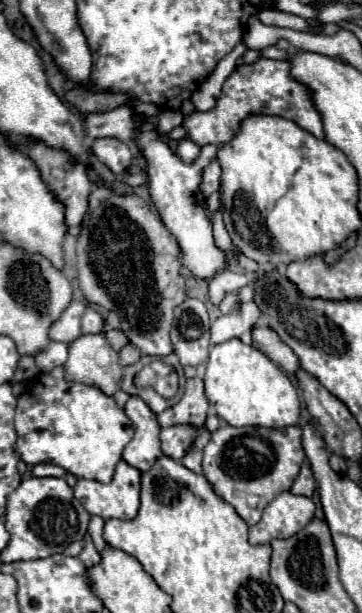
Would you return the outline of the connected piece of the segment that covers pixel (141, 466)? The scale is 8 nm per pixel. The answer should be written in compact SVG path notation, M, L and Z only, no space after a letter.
M130 396L124 410L132 420L136 432L134 438L128 442L128 446L124 448L122 458L140 472L146 472L152 468L156 458L162 456L158 438L160 426L156 422L156 414L148 408L148 404L140 396Z

